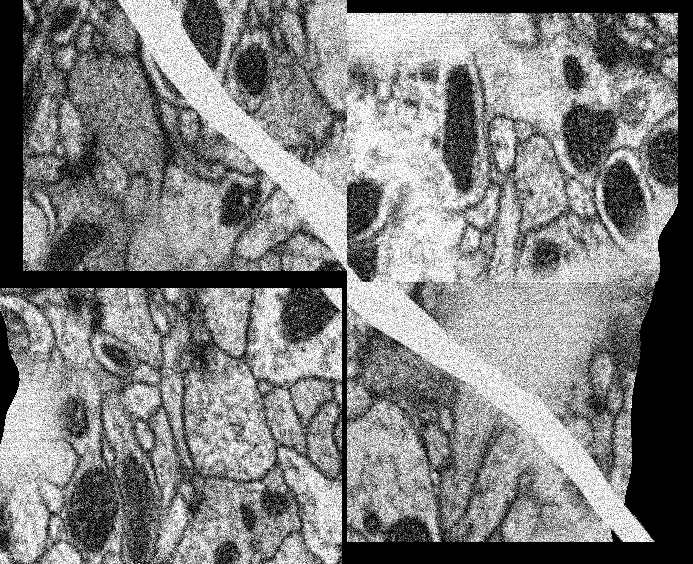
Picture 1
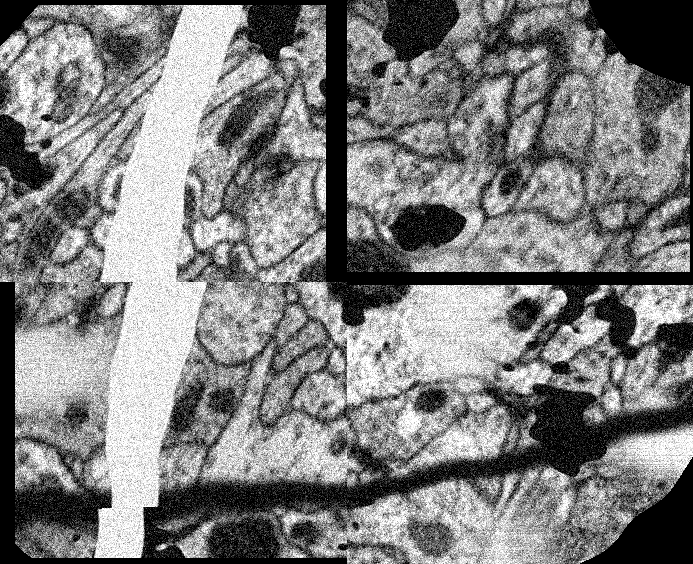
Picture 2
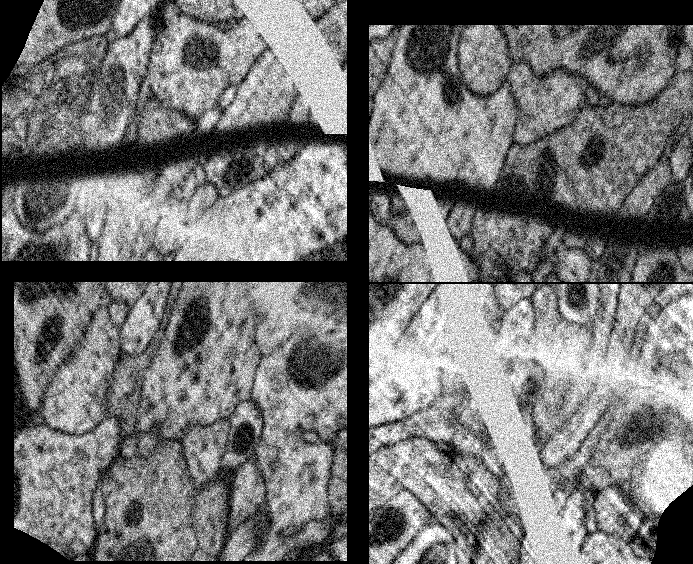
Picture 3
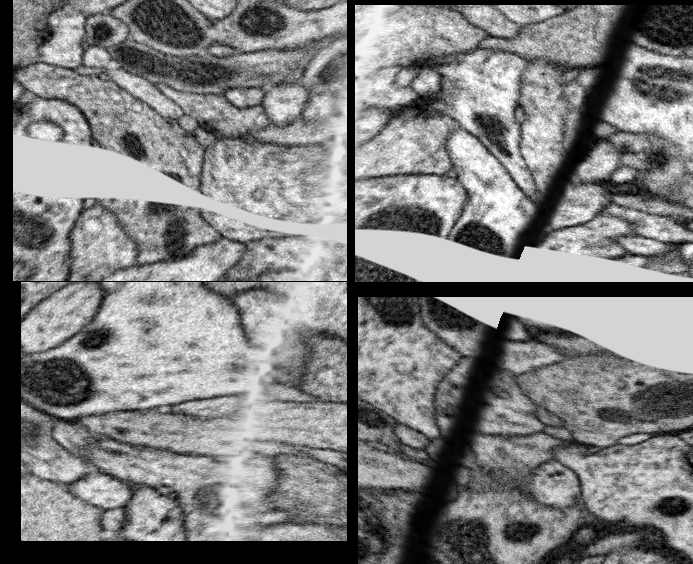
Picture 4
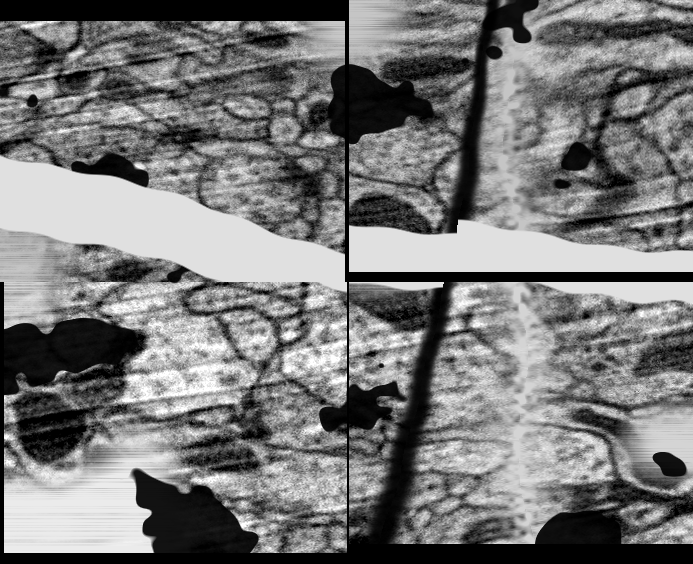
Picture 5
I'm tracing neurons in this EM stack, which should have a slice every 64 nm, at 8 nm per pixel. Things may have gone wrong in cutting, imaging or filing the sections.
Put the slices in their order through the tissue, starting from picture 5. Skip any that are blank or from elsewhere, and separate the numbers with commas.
5, 2, 3, 4, 1

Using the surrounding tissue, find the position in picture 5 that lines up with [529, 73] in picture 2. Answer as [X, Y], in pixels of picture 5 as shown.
[596, 193]

